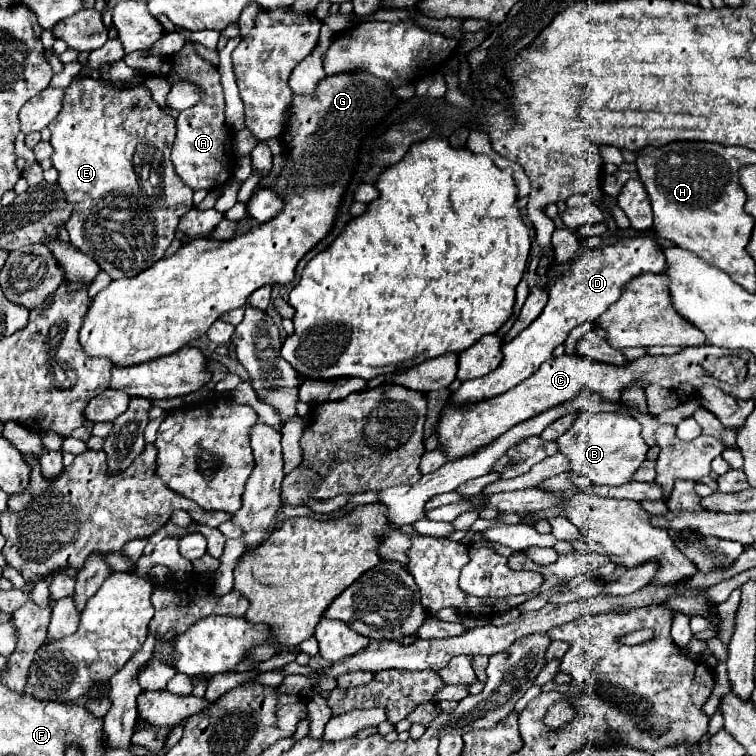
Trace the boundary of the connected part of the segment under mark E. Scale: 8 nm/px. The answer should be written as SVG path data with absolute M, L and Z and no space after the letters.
M74 77L64 91L64 105L56 121L48 125L54 147L52 165L58 169L58 183L66 199L74 203L74 211L66 223L70 241L92 257L100 269L112 279L136 277L158 259L174 241L180 215L194 207L192 189L184 185L170 161L172 143L176 137L176 119L170 117L152 99L146 85L118 87L108 79Z

